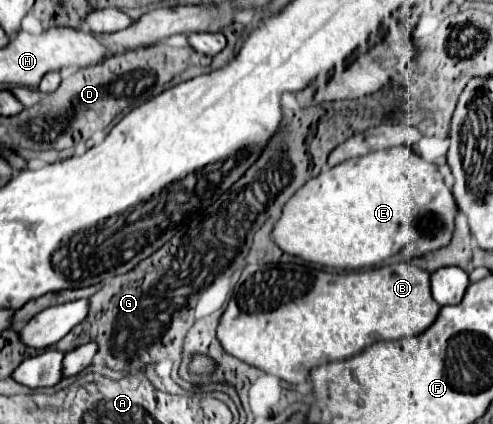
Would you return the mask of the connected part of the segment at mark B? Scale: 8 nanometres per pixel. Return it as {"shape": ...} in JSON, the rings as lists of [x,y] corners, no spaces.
{"shape":[[[406,261],[354,273],[326,273],[292,263],[246,265],[220,317],[216,337],[226,353],[296,385],[306,383],[310,369],[316,365],[348,359],[380,339],[402,339],[426,331],[438,317],[438,309],[430,295],[430,273]]]}

